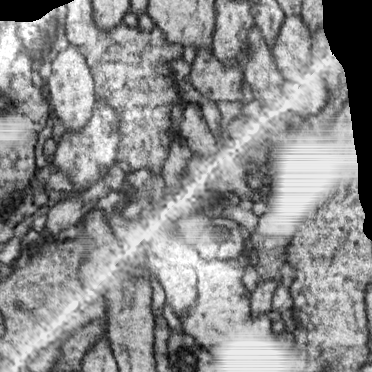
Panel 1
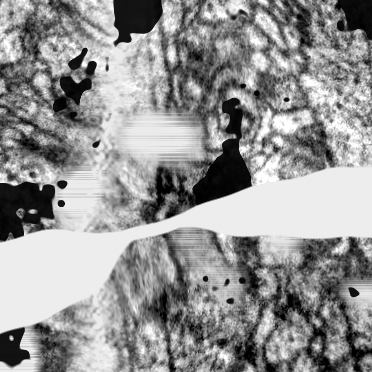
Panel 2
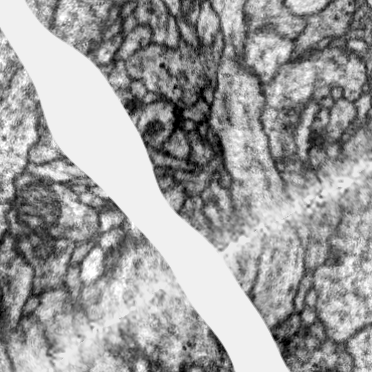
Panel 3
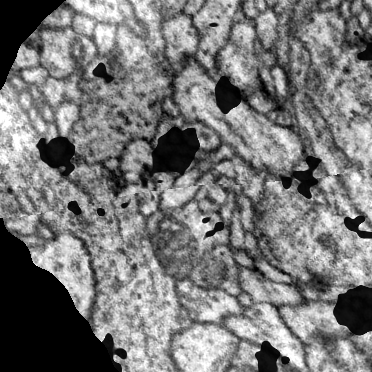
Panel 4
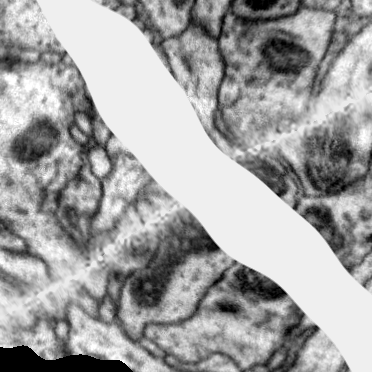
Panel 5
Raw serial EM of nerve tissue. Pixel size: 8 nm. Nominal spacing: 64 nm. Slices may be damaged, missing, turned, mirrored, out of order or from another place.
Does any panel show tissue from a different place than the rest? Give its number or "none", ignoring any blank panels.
5

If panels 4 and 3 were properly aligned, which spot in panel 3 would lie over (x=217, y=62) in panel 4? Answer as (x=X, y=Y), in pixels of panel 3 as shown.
(x=274, y=109)

